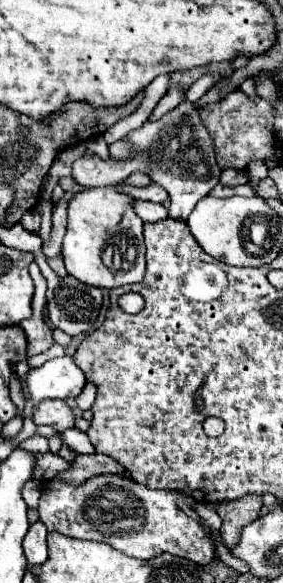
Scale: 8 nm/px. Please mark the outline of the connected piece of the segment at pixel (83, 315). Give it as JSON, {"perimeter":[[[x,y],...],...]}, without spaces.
{"perimeter":[[[37,255],[37,265],[43,273],[43,277],[47,279],[47,309],[49,309],[49,321],[55,329],[61,329],[69,335],[79,335],[79,333],[87,333],[97,317],[99,317],[99,311],[101,311],[101,305],[103,305],[103,293],[101,289],[95,289],[95,287],[89,287],[81,281],[77,281],[75,277],[57,277],[51,267],[45,263],[45,255]]]}

